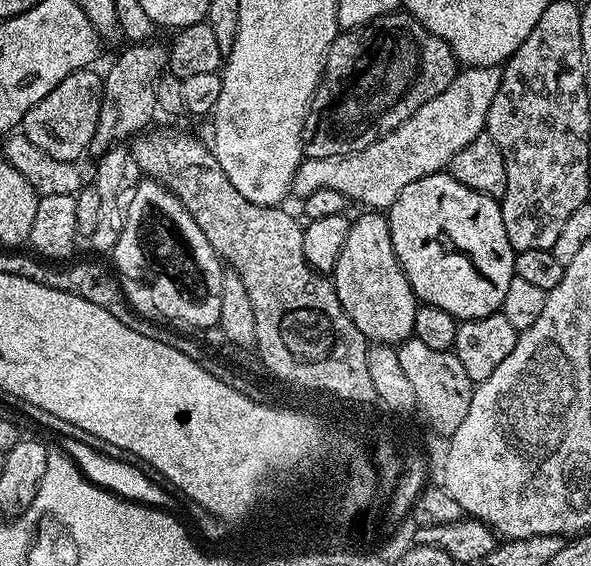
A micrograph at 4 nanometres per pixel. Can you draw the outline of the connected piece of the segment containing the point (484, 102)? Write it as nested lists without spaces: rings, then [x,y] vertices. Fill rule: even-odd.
[[[465,67],[457,71],[455,78],[450,82],[442,94],[430,98],[402,126],[366,146],[366,150],[351,152],[345,156],[331,156],[330,158],[314,158],[313,160],[301,159],[296,173],[292,179],[291,195],[303,198],[314,194],[314,190],[338,190],[338,194],[348,197],[349,201],[361,200],[363,207],[368,210],[386,210],[410,186],[410,182],[418,182],[418,178],[433,176],[436,172],[445,171],[451,165],[454,154],[462,150],[462,146],[470,146],[474,138],[478,138],[484,131],[490,114],[490,102],[494,102],[494,94],[498,94],[500,85],[499,67],[495,68],[470,68]]]

